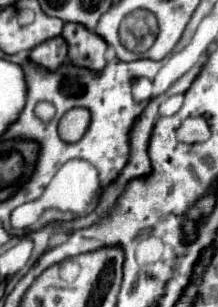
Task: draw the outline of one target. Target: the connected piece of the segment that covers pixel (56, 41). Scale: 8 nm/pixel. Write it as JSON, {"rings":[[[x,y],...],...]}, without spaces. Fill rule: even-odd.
{"rings":[[[62,35],[52,37],[40,45],[36,45],[30,51],[30,59],[36,65],[52,65],[52,69],[56,69],[56,65],[60,65],[60,61],[64,61],[68,57],[68,43]]]}

